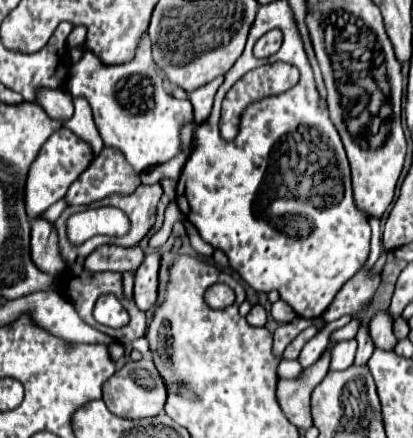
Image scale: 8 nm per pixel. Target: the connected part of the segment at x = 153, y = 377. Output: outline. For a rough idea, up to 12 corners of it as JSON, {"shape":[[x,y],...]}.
{"shape":[[149,358],[127,360],[103,386],[121,418],[163,410],[167,390]]}

